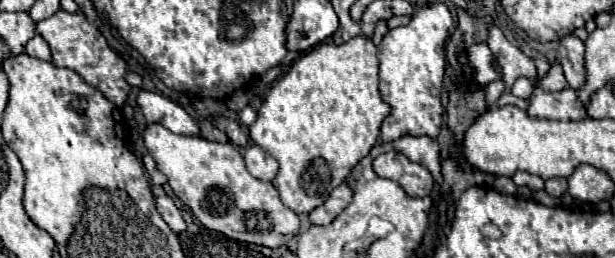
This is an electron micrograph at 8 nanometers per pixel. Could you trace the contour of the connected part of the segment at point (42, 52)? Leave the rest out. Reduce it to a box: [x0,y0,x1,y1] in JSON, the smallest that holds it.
[26,35,52,61]

